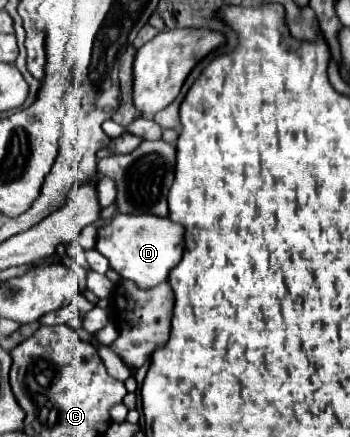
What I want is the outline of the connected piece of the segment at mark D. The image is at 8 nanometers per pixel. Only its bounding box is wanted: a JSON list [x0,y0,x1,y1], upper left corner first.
[96,214,184,290]

